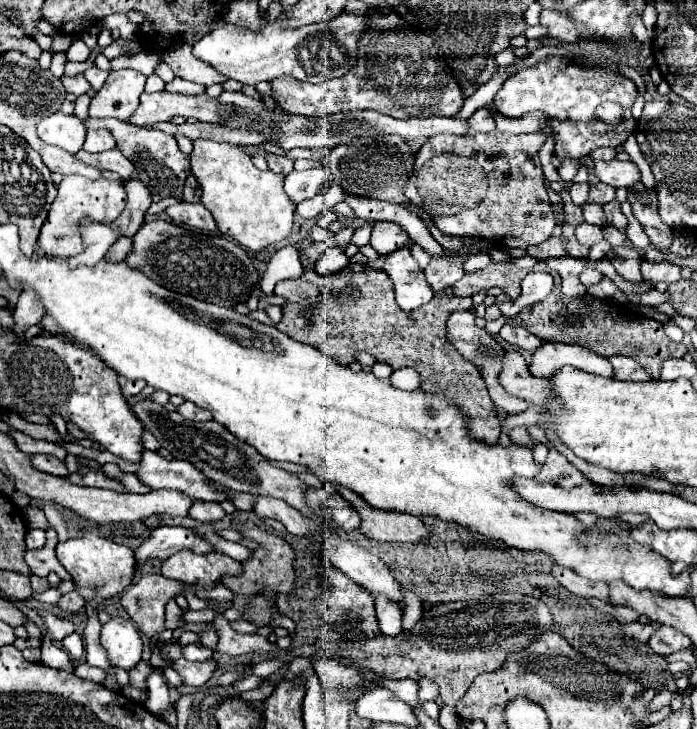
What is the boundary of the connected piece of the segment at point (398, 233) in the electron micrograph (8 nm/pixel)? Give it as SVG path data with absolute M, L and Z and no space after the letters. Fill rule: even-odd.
M375 222L371 232L371 246L379 254L391 254L411 242L409 234L395 222Z

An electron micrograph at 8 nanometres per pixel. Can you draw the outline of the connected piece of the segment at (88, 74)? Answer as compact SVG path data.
M91 66L89 70L83 72L83 76L87 78L87 82L89 82L95 90L99 90L99 88L103 86L103 80L107 78L107 72L105 72L105 70L99 70L97 66Z

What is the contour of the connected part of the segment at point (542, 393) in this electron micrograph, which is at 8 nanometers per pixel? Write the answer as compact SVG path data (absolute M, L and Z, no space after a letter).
M507 350L503 356L503 368L499 374L499 382L503 388L517 396L523 398L531 404L543 404L547 398L547 380L531 376L527 368L527 360L519 350Z

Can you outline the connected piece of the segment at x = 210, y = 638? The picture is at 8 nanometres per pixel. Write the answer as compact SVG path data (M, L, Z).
M213 624L207 628L207 630L203 630L201 634L201 644L205 646L205 648L209 648L209 650L217 650L217 636L215 636L215 630L213 630Z

